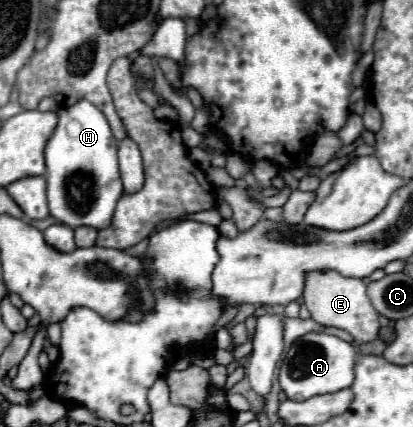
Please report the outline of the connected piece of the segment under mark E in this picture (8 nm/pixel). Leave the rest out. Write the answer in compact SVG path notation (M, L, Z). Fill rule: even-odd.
M336 270L308 272L304 278L302 298L312 314L312 320L320 322L322 326L336 326L348 330L354 336L354 344L364 344L378 338L378 312L370 304L370 298L366 296L366 286L360 278L348 278Z

